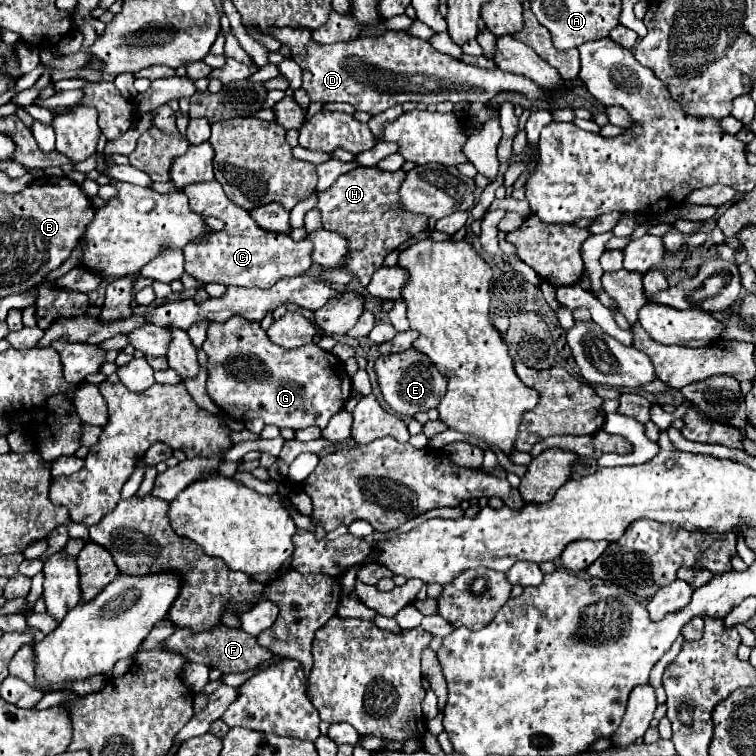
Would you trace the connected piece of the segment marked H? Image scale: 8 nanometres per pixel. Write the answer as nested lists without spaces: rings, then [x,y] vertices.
[[[377,166],[357,168],[339,176],[325,192],[319,192],[317,208],[323,218],[323,228],[339,232],[349,240],[351,258],[347,260],[345,270],[357,274],[361,286],[369,284],[371,276],[379,270],[389,252],[427,228],[427,218],[423,218],[423,214],[407,214],[405,210],[399,210],[399,202],[395,198],[399,198],[403,178],[405,170],[383,172]]]

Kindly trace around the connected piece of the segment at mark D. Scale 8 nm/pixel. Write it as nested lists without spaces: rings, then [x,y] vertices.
[[[271,28],[271,36],[281,44],[291,46],[293,60],[303,68],[303,90],[313,102],[347,102],[355,110],[369,114],[381,114],[383,110],[403,104],[403,102],[491,102],[499,92],[519,92],[529,100],[547,100],[553,94],[535,86],[529,78],[519,74],[503,72],[499,68],[477,68],[459,60],[453,60],[447,54],[437,52],[427,40],[413,38],[399,32],[387,32],[379,38],[359,38],[353,42],[339,42],[321,46],[311,40],[311,32],[305,28]]]

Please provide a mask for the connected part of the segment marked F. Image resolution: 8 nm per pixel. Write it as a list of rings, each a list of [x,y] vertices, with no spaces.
[[[223,624],[209,630],[209,632],[199,632],[199,634],[191,634],[191,630],[177,628],[175,634],[171,634],[167,638],[167,650],[175,650],[175,654],[183,654],[183,658],[187,658],[187,662],[199,662],[199,664],[205,664],[209,668],[217,668],[223,674],[253,670],[261,662],[267,662],[273,656],[267,648],[261,648],[257,644],[255,636],[247,634],[241,628],[239,630],[237,628],[227,628]]]

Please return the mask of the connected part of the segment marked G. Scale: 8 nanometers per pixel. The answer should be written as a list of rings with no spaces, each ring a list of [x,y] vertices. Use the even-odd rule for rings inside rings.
[[[239,316],[219,324],[211,322],[207,328],[207,340],[203,342],[203,350],[209,356],[209,378],[207,392],[211,400],[231,418],[239,422],[247,422],[253,418],[263,418],[265,424],[273,424],[277,428],[325,428],[333,414],[343,410],[345,402],[351,396],[351,378],[345,374],[343,362],[331,352],[321,350],[317,344],[307,344],[303,348],[285,350],[273,344],[267,338],[267,332],[257,322],[247,322]]]

